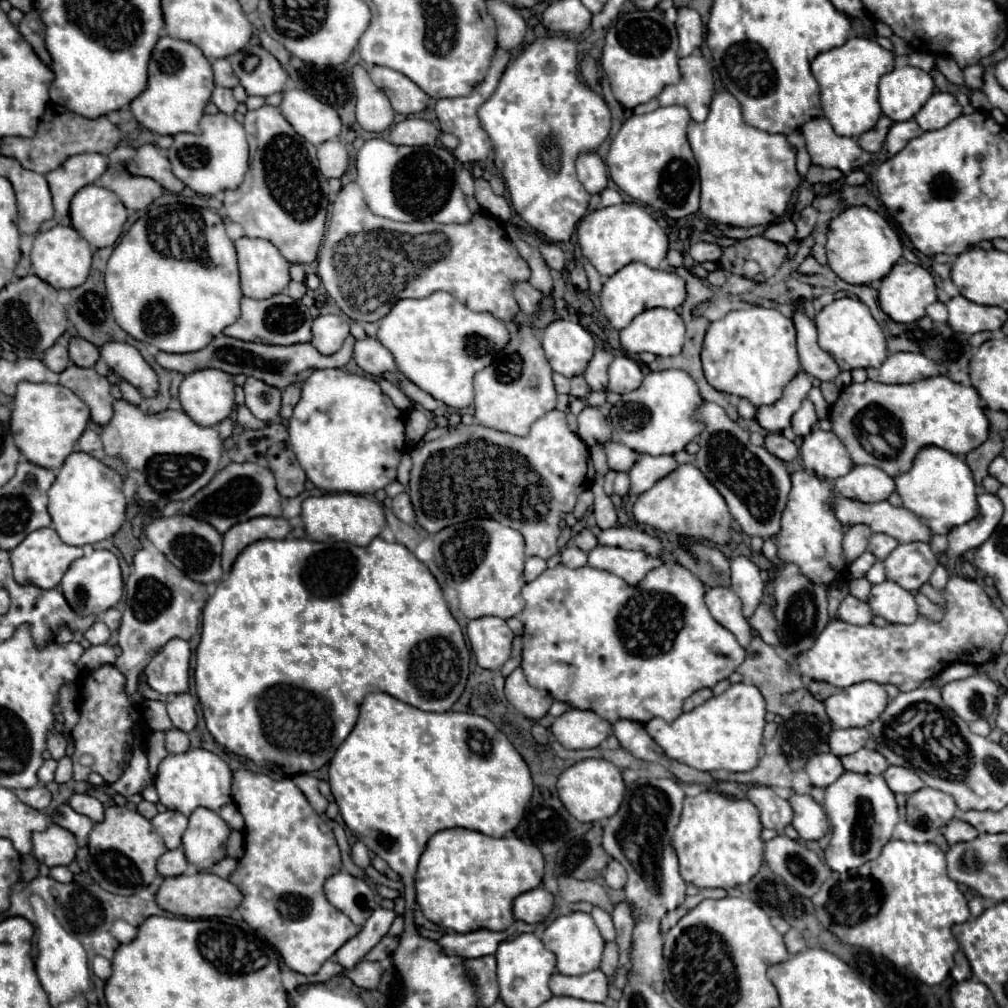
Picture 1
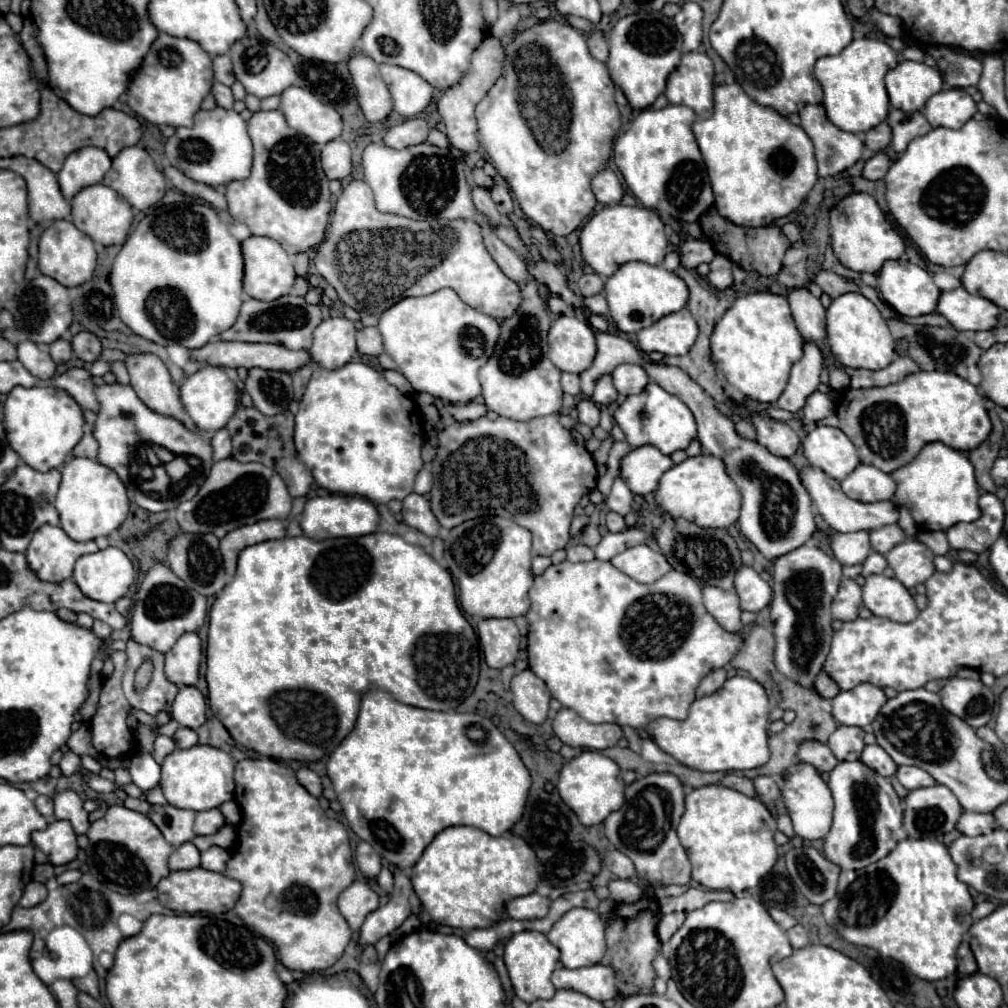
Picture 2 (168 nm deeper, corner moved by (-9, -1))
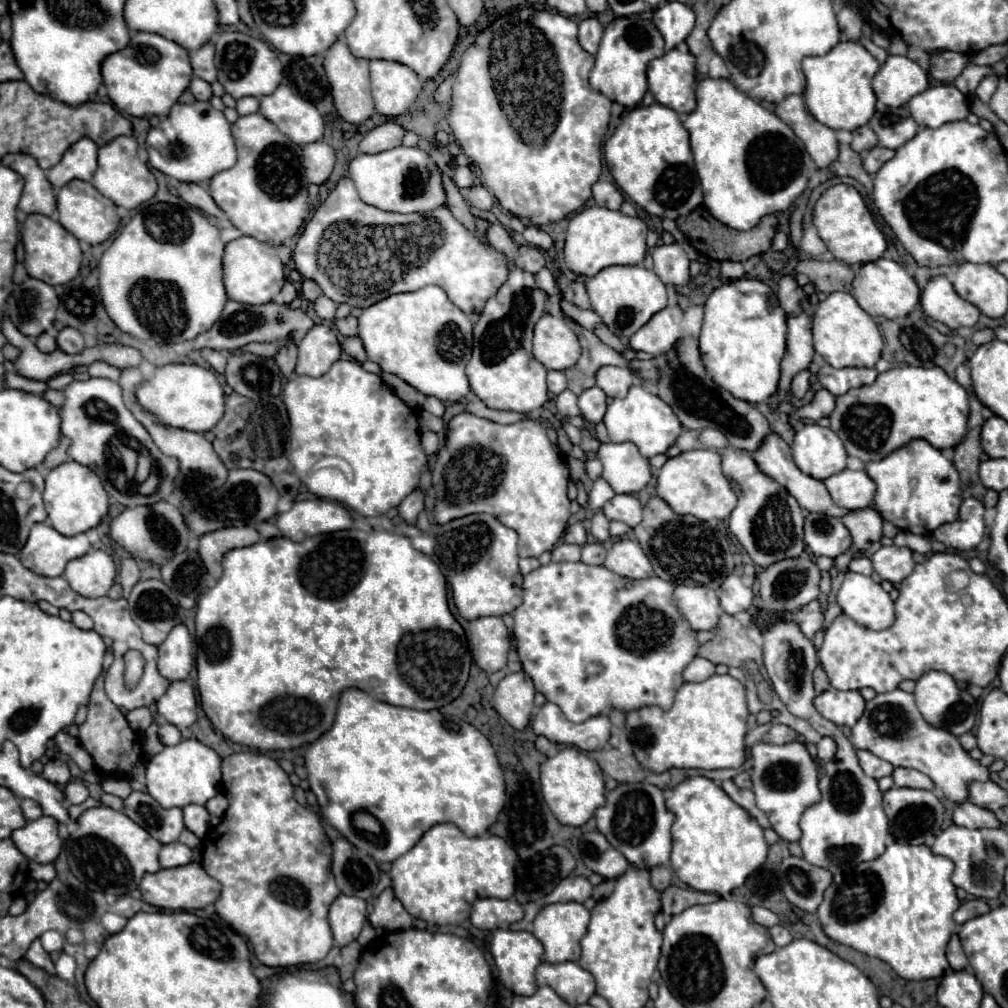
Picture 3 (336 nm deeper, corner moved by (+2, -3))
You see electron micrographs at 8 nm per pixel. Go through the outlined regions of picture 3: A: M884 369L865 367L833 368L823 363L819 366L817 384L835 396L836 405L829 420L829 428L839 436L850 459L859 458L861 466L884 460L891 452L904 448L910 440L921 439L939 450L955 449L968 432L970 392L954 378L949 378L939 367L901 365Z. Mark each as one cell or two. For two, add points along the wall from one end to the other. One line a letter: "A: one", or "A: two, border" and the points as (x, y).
A: two, border (880, 370), (874, 380), (867, 386), (854, 387), (835, 396)

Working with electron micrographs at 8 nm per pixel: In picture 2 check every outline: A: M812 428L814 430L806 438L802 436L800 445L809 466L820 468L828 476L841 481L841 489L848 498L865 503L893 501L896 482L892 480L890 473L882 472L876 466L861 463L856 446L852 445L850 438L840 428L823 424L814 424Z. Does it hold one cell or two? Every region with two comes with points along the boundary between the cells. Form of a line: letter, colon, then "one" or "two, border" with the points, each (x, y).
A: two, border (861, 463), (850, 473), (840, 480)

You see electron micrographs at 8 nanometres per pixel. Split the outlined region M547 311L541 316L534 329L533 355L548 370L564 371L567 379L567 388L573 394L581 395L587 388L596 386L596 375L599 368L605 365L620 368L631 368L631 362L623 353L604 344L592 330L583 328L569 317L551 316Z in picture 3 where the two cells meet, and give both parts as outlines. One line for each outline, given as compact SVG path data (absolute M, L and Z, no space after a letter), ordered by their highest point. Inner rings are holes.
M547 311L541 316L534 329L533 337L533 355L548 370L564 371L577 364L581 357L582 349L579 340L572 328L569 327L566 317L558 315L559 318L551 316Z
M566 317L566 321L577 335L582 349L581 357L579 357L577 364L564 370L567 388L573 394L581 395L587 388L596 386L597 372L599 368L605 365L631 368L631 362L623 356L623 353L604 344L592 330L583 328L569 317Z

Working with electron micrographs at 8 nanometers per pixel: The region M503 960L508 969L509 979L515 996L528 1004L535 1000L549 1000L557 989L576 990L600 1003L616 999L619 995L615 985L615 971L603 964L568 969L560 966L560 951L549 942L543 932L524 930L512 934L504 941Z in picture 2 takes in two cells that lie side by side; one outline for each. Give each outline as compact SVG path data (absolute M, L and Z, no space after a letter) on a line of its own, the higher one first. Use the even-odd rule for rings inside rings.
M524 930L512 934L504 943L502 956L515 996L528 1004L535 1000L549 1000L554 997L557 989L552 984L551 976L560 966L560 951L549 942L547 936L543 932Z
M603 964L568 969L557 967L551 981L556 989L576 990L600 1003L616 999L619 995L615 985L615 971Z

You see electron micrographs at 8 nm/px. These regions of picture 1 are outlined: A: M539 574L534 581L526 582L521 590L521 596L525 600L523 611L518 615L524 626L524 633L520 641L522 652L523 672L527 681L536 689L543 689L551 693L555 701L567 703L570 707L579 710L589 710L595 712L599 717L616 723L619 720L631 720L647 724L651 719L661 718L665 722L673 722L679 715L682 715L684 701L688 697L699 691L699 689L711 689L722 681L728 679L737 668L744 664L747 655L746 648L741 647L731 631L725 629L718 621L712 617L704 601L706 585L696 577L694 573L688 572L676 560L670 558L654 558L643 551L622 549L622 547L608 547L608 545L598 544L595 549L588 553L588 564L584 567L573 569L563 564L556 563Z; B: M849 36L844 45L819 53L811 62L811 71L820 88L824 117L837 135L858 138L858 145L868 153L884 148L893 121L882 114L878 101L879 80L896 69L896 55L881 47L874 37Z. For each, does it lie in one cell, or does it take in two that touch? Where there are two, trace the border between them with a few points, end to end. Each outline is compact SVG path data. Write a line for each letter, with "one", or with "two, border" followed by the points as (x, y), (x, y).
A: two, border (665, 559), (636, 584), (628, 584), (620, 576), (590, 566), (588, 563)
B: two, border (882, 114), (870, 129), (865, 130), (857, 137)

